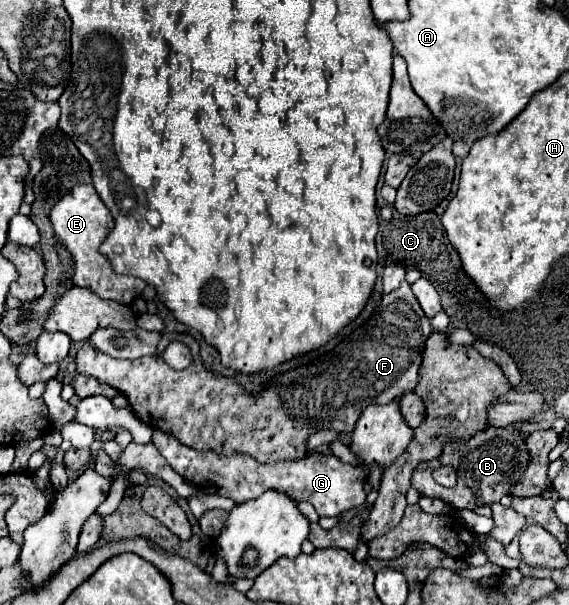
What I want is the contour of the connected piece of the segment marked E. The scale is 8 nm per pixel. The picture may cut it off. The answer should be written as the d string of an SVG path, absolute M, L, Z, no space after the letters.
M74 186L66 196L62 196L62 200L54 204L54 208L50 210L50 222L58 242L64 244L64 248L74 258L74 278L72 278L74 286L90 288L94 290L96 296L102 296L106 300L116 300L120 304L132 304L142 294L146 284L140 278L116 274L110 262L98 252L102 240L114 228L114 220L110 216L110 210L96 194L94 186Z

